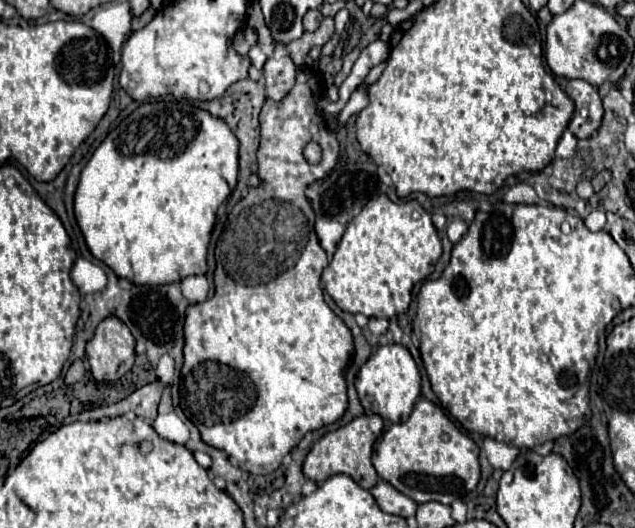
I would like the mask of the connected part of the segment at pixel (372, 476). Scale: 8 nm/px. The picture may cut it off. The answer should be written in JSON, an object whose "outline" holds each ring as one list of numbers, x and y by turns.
{"outline":[[361,415,355,417,351,423,325,433,307,453,305,461,303,461,303,473,307,479,315,481,315,483,323,483,327,477,337,475,337,473,345,473,351,479,355,479,355,483,363,489,371,489,379,475,371,463,373,457,373,443,379,437,383,429,383,419,379,415]]}

